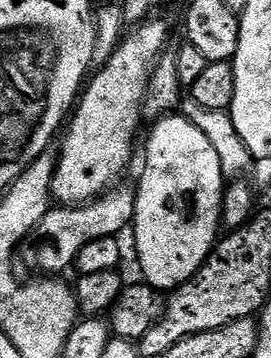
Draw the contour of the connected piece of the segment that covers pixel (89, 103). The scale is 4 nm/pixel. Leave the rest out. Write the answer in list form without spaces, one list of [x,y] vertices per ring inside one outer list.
[[[149,17],[133,26],[121,38],[116,51],[96,71],[97,75],[93,74],[87,80],[80,93],[74,114],[63,132],[64,144],[60,147],[56,172],[52,178],[52,198],[57,204],[90,203],[123,180],[120,178],[132,159],[132,142],[136,139],[136,130],[142,124],[148,82],[156,62],[167,48],[164,46],[168,43],[168,23],[156,18]]]

